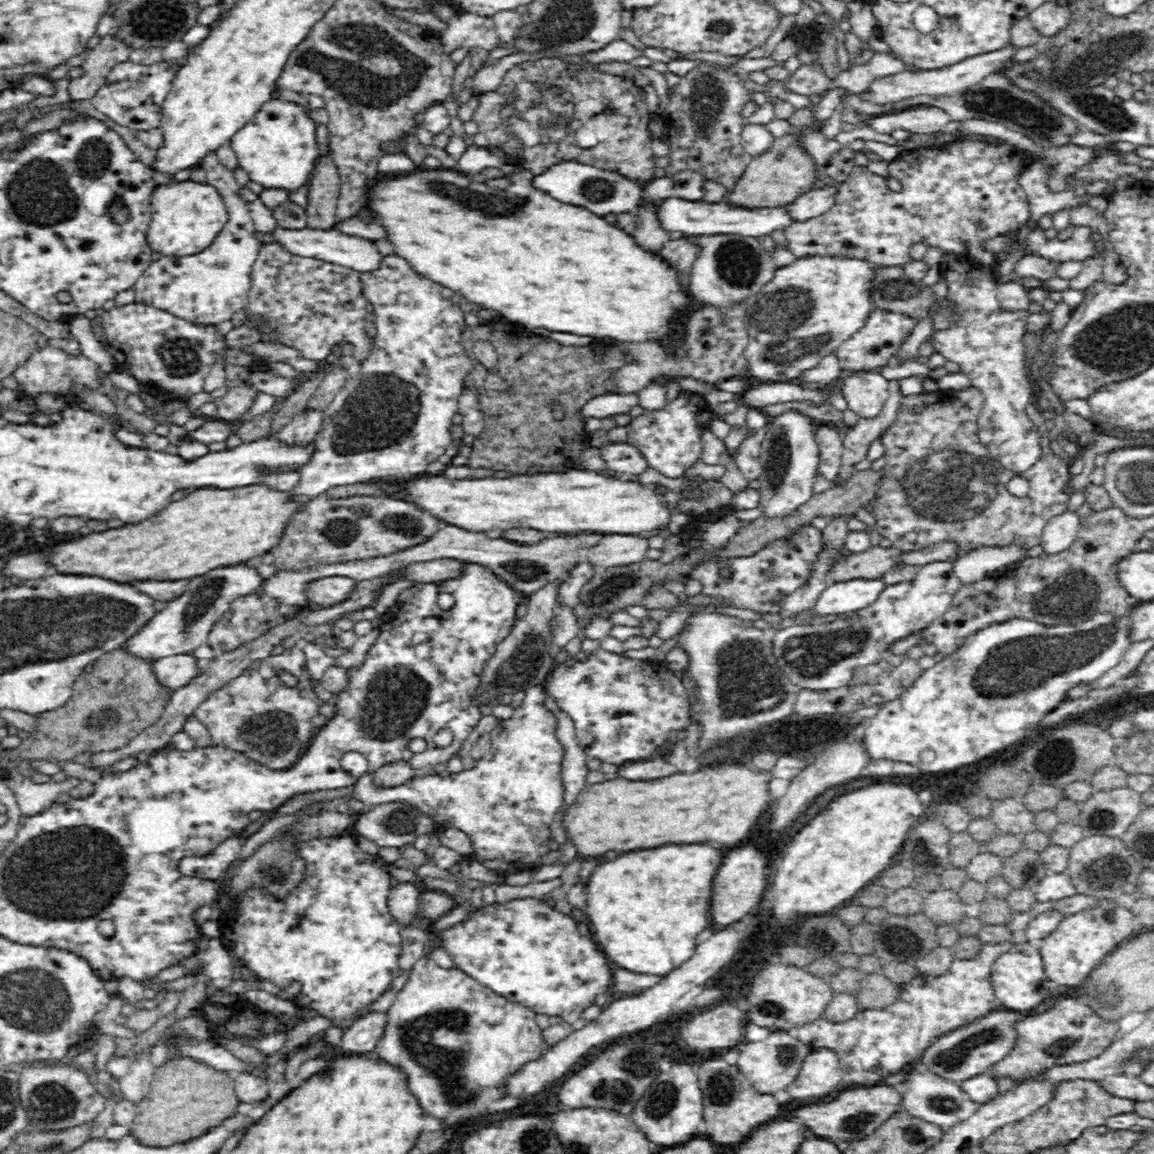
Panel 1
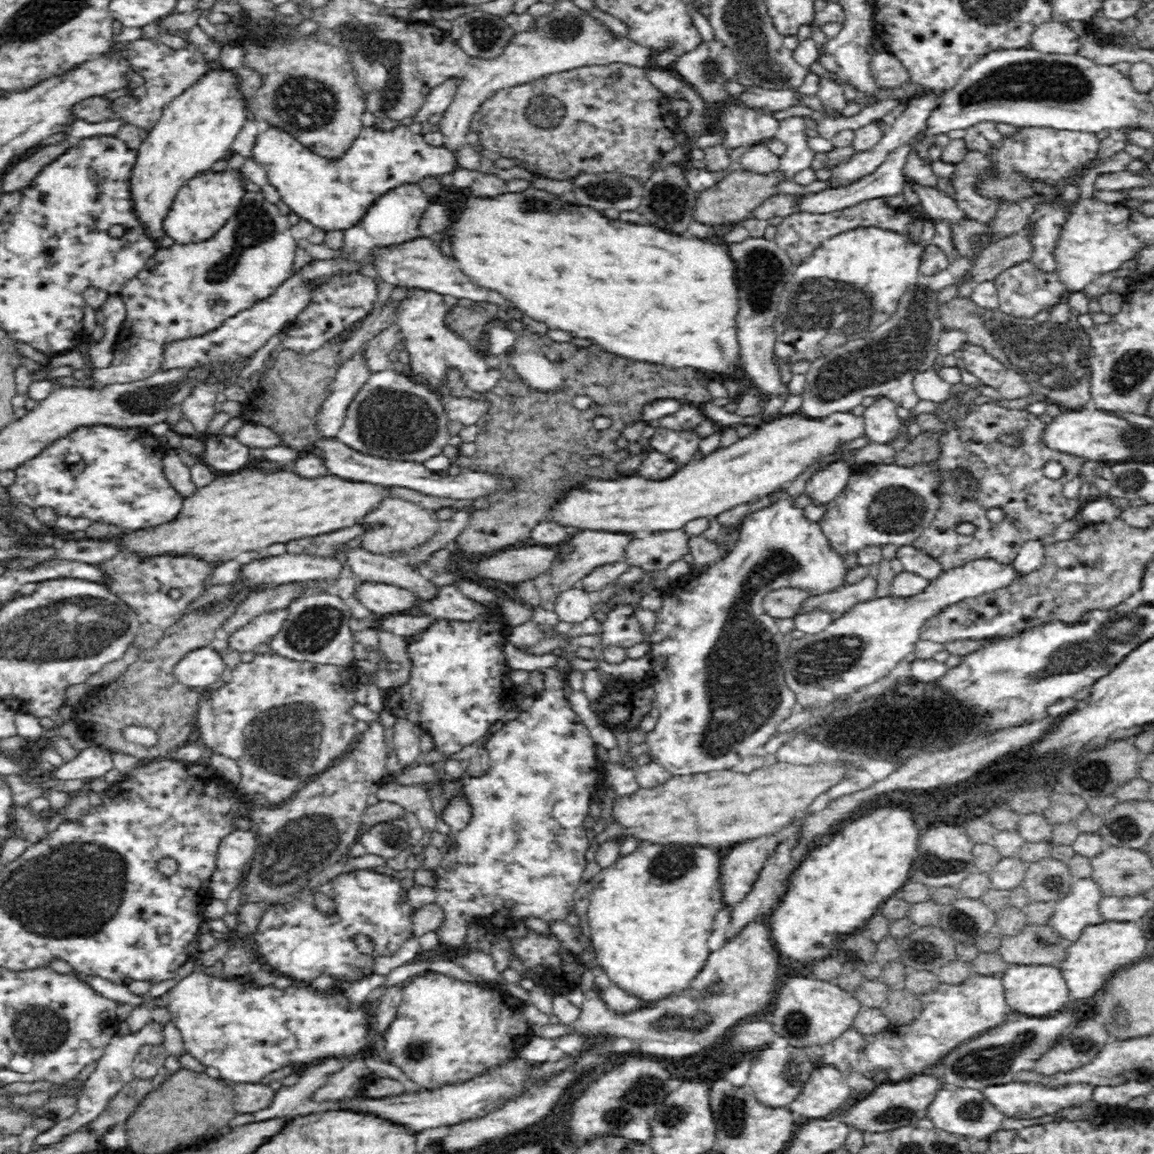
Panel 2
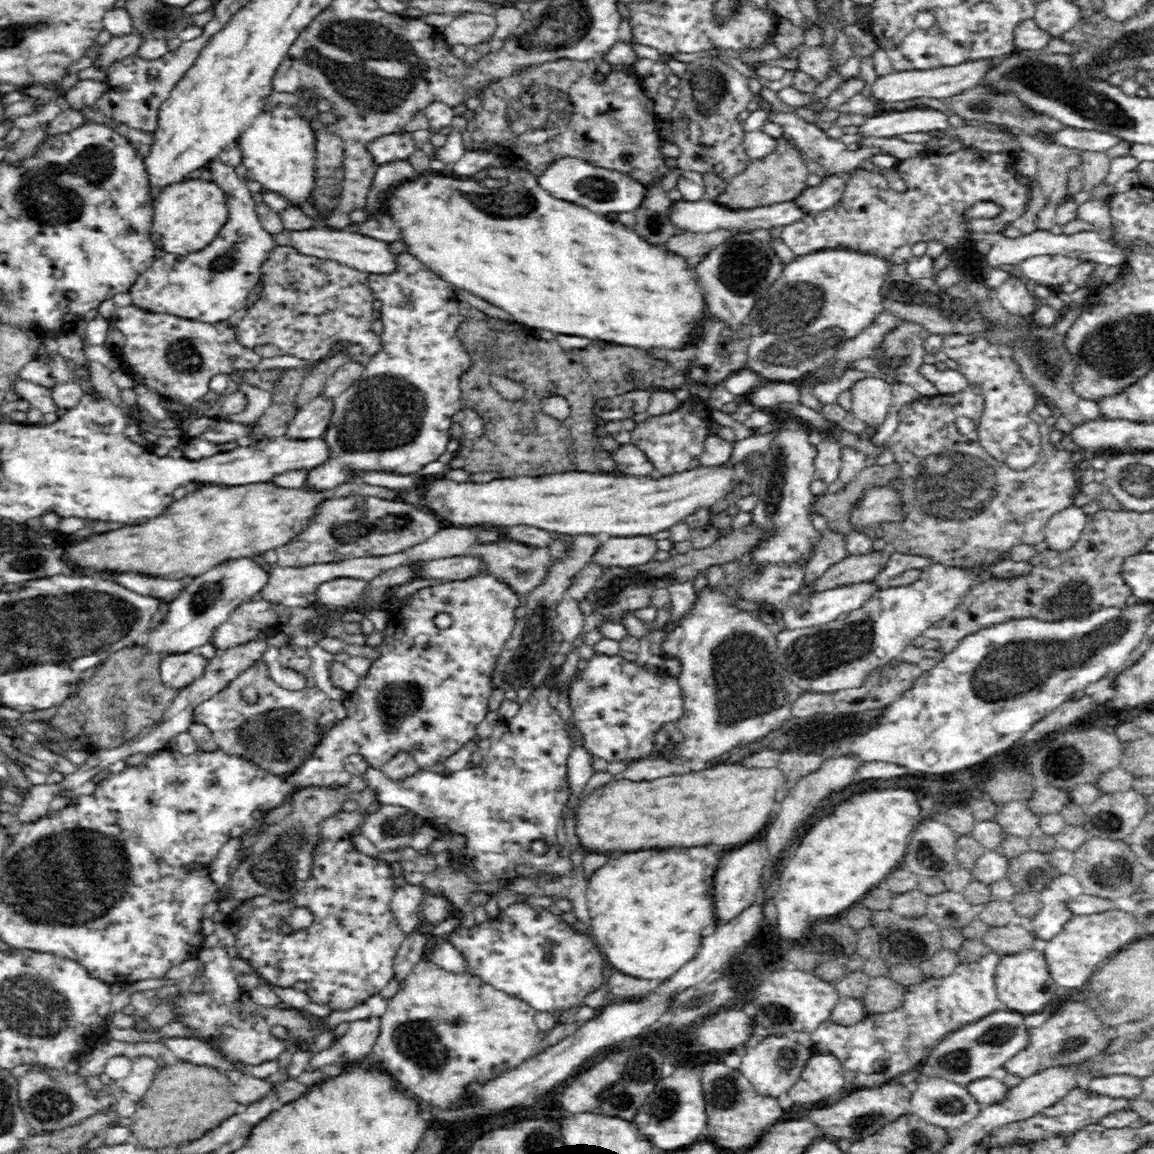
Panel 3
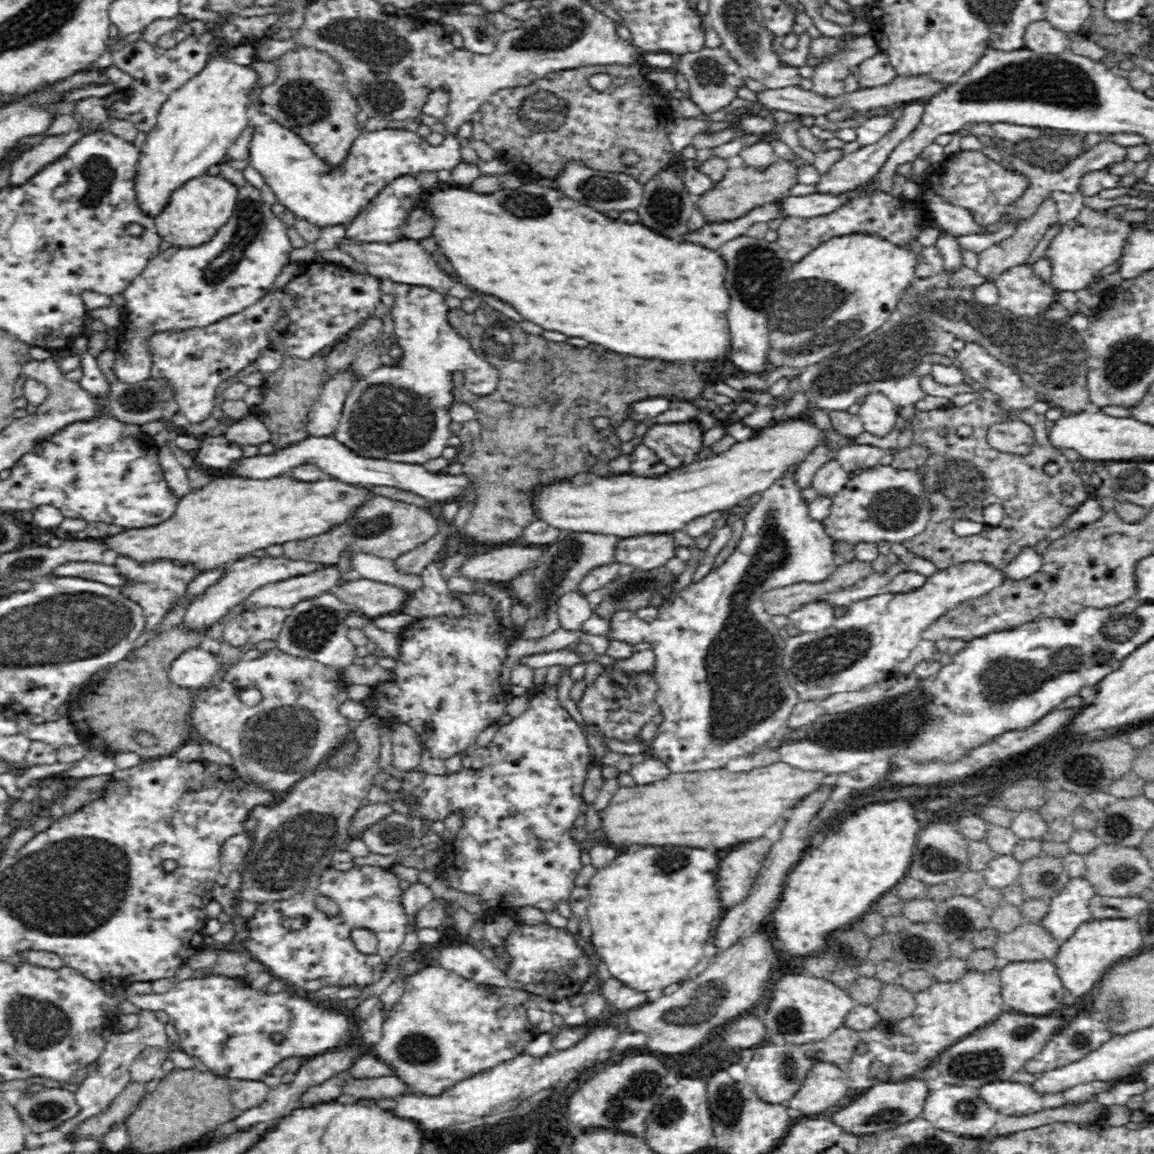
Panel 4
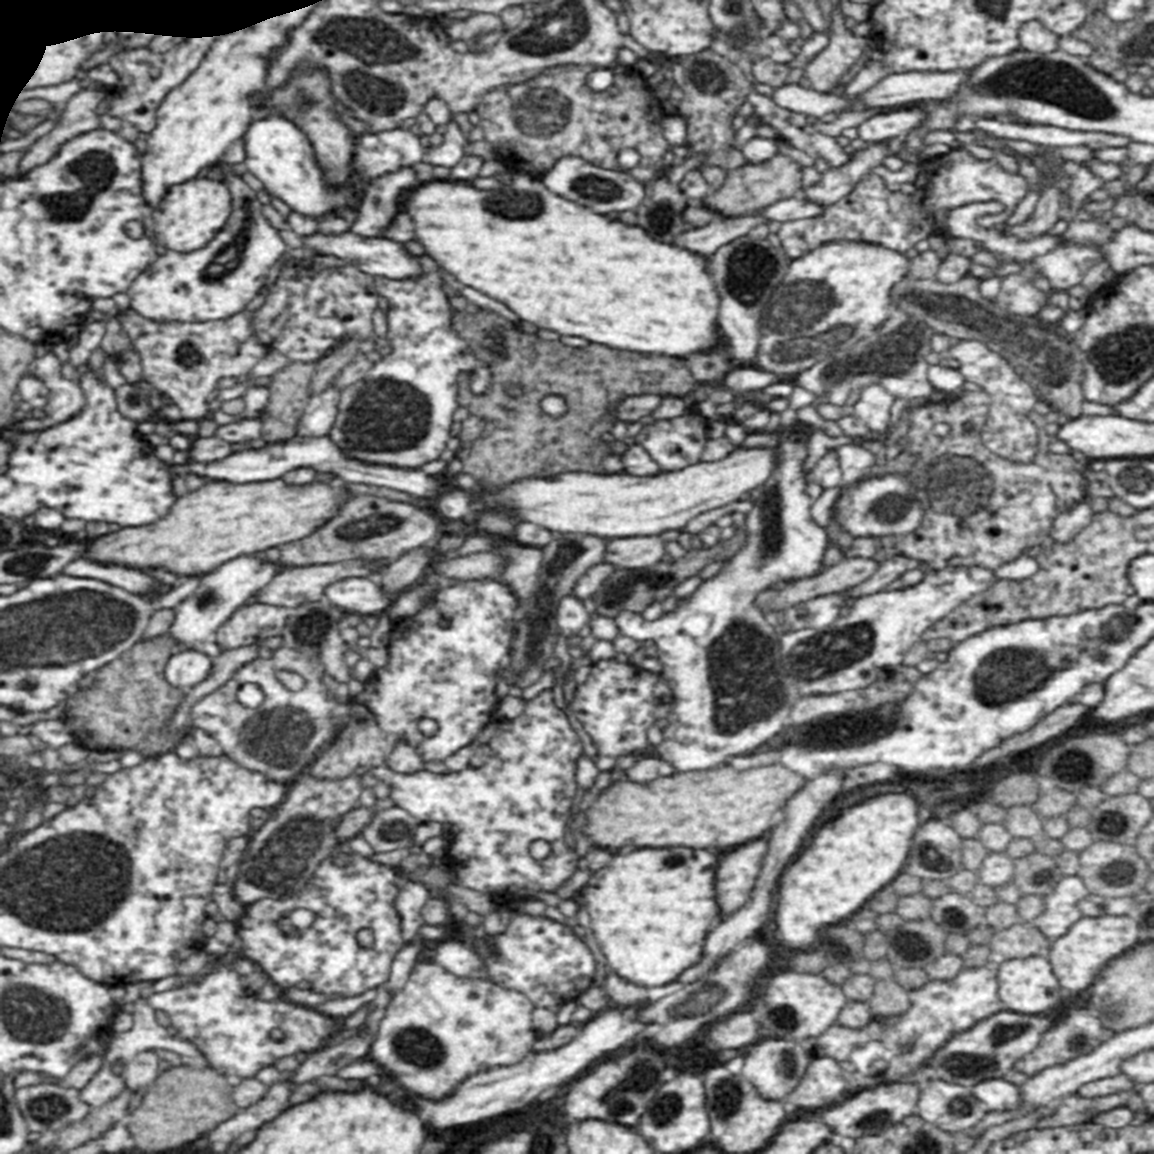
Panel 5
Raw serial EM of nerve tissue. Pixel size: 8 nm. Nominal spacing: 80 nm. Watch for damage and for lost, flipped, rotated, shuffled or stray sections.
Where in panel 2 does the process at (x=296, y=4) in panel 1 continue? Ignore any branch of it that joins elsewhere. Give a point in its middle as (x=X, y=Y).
(x=198, y=129)

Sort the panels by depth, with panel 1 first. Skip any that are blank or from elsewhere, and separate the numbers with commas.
1, 3, 5, 4, 2

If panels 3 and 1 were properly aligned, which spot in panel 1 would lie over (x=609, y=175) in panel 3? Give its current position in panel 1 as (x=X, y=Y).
(x=609, y=175)

